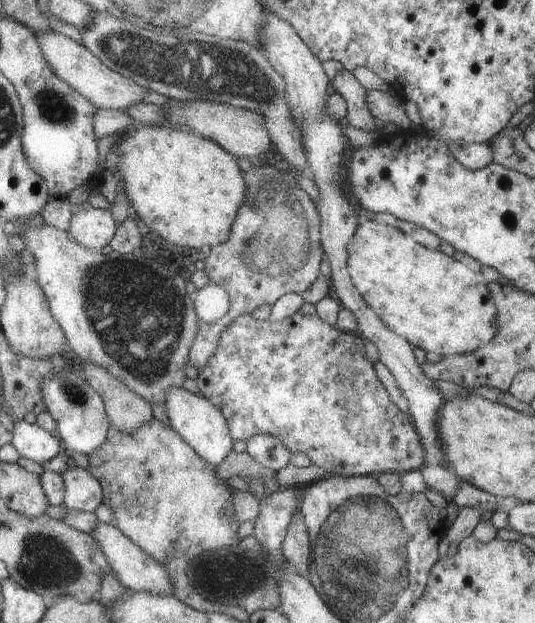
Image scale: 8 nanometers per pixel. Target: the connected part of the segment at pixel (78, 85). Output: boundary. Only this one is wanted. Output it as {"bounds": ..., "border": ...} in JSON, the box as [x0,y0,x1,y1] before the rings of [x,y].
{"bounds":[37,31,149,110],"border":[[[37,31],[39,45],[43,48],[47,61],[53,66],[53,71],[57,73],[63,81],[71,84],[95,104],[95,107],[112,110],[129,109],[131,105],[137,105],[145,99],[149,93],[146,87],[135,83],[132,79],[127,79],[122,73],[113,71],[107,67],[98,55],[93,55],[92,51],[84,43],[77,43],[75,39],[67,37],[57,31]]]}

